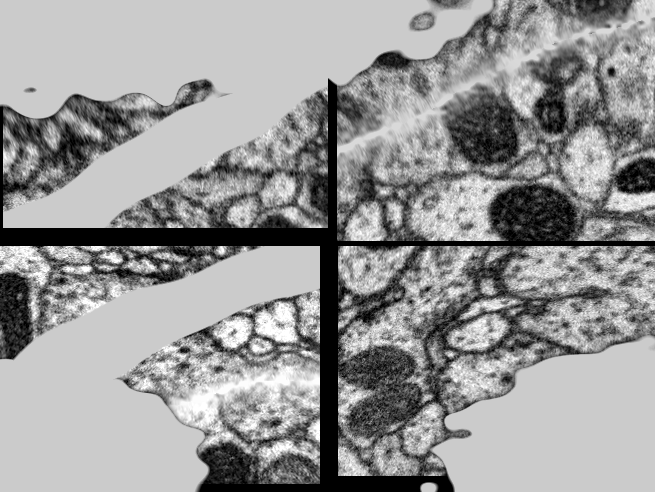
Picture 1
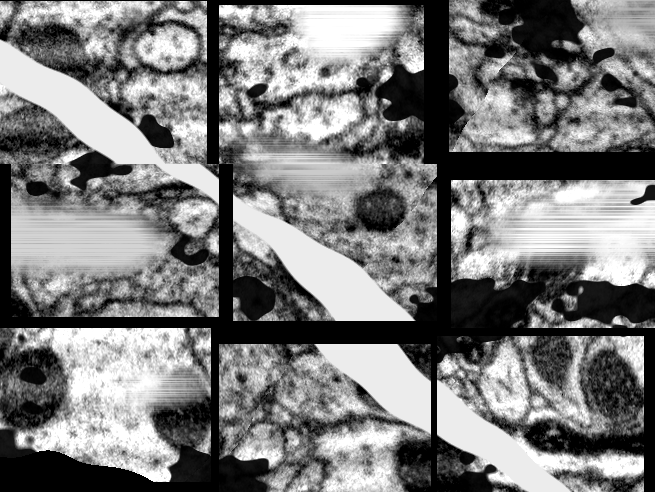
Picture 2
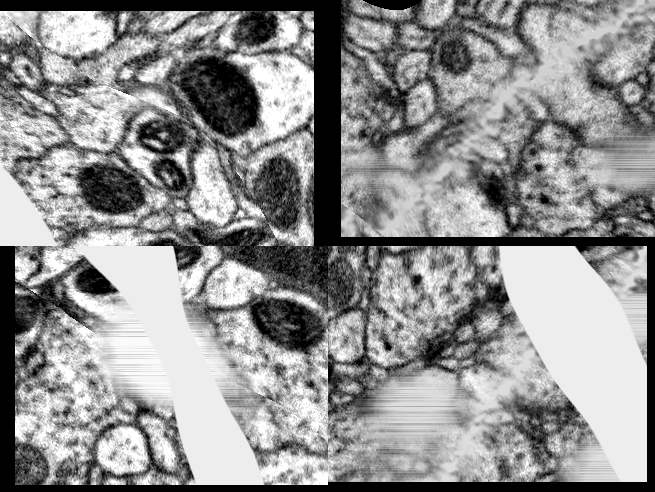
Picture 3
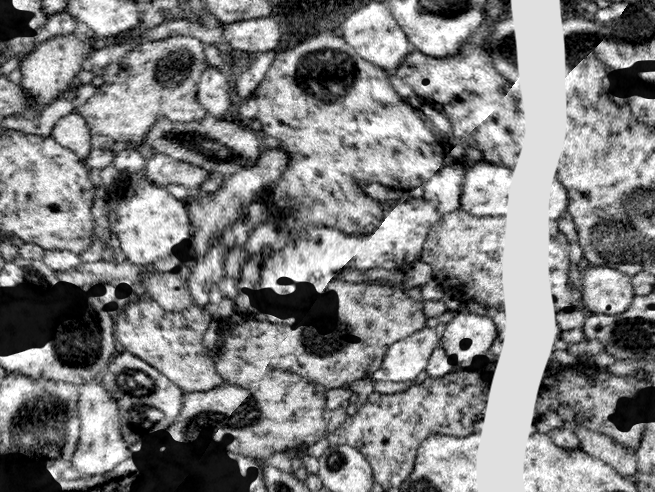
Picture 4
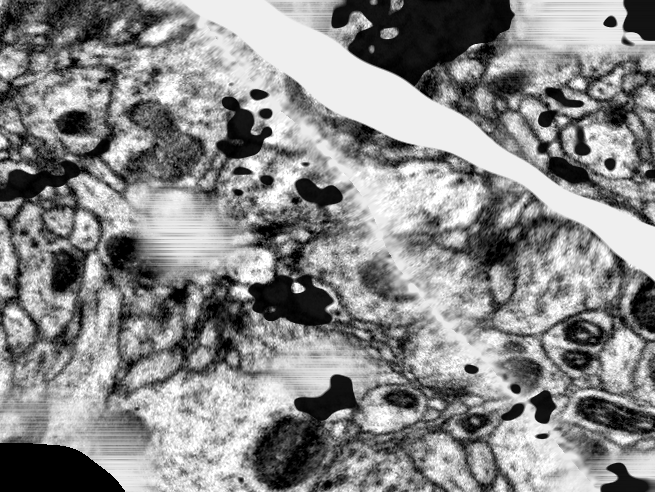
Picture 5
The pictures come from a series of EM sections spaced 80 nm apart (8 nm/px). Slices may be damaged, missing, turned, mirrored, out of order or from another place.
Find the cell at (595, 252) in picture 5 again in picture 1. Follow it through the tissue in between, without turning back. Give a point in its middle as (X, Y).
(531, 23)

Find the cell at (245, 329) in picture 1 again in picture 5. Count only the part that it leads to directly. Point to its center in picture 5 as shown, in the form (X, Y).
(252, 267)

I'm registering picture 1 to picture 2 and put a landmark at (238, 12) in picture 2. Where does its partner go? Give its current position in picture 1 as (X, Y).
(555, 288)

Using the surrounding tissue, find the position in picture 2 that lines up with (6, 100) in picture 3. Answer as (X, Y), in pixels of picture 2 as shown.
(414, 220)

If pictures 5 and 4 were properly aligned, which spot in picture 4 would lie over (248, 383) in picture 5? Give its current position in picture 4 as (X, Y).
(459, 444)

